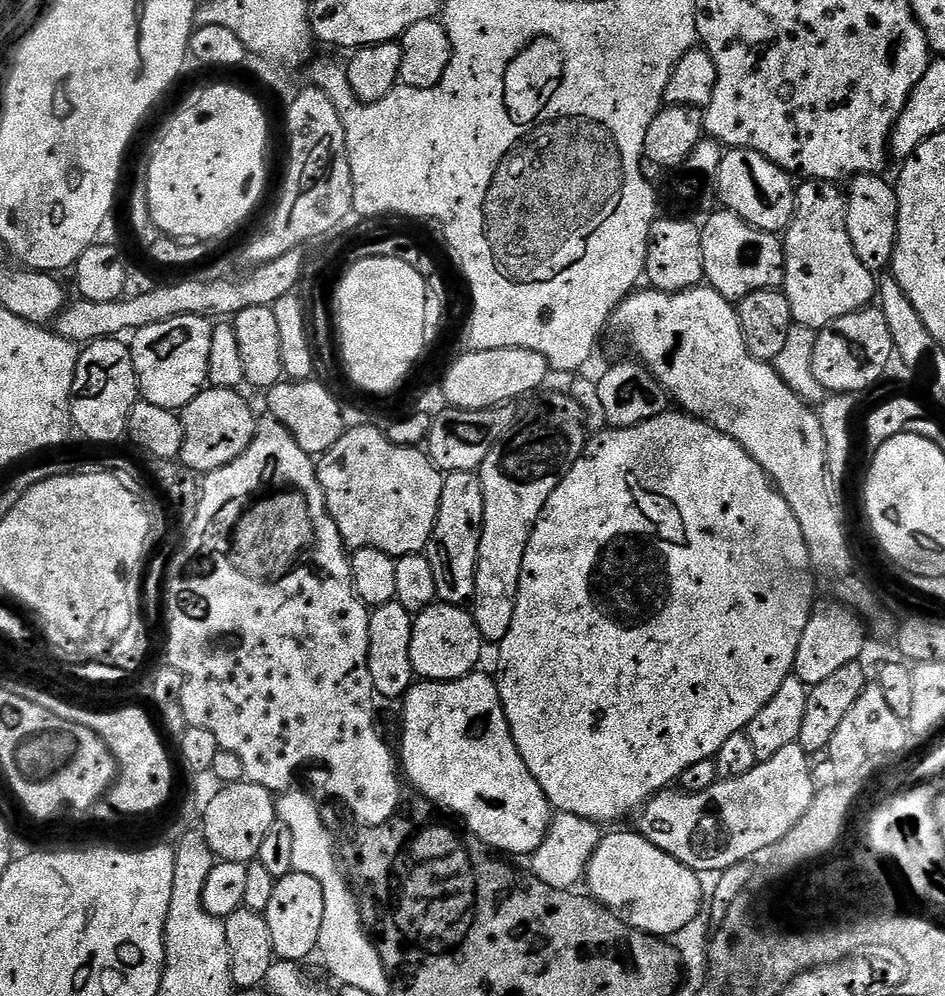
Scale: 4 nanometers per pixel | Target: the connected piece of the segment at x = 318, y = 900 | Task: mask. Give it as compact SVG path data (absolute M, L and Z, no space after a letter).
M293 870L279 877L274 886L274 895L270 906L263 912L270 926L270 942L274 942L274 950L281 961L304 962L308 955L315 953L320 947L322 934L322 918L324 917L324 899L322 886L311 871Z

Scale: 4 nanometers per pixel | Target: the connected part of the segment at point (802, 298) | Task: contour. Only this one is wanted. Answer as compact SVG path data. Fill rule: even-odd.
M804 180L796 188L796 212L783 233L784 241L784 282L782 290L790 302L795 323L817 330L830 326L846 314L869 307L878 292L877 277L866 266L858 254L854 254L854 242L850 242L850 230L846 226L848 202L839 183L831 180Z

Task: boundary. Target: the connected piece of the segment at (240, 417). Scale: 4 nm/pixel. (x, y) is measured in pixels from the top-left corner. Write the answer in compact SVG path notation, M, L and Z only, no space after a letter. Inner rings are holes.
M205 387L179 413L184 427L184 445L179 459L196 474L207 474L237 460L256 438L258 416L240 397L239 391L230 388Z

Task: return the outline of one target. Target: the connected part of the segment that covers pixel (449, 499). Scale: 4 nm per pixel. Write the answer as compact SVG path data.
M450 472L444 478L444 496L440 499L440 517L432 531L426 555L434 566L438 597L446 604L467 605L476 595L478 548L486 514L486 498L476 472Z

